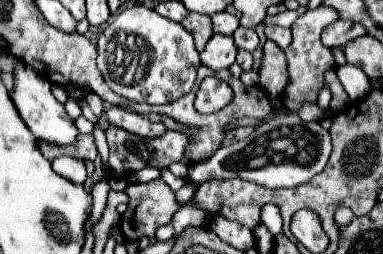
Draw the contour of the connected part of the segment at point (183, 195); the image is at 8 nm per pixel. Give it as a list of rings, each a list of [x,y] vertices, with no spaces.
[[[189,182],[187,186],[183,186],[181,190],[177,190],[177,192],[175,192],[175,200],[177,200],[177,202],[181,202],[181,204],[189,204],[189,200],[191,200],[191,198],[193,198],[193,194],[195,194],[195,190],[197,190],[197,184]]]

